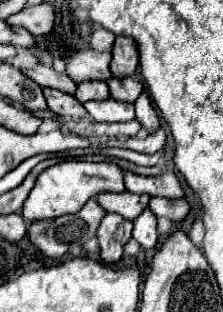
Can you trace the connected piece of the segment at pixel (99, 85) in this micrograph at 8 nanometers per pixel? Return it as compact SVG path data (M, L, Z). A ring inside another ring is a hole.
M85 80L77 84L75 90L75 98L79 102L87 102L87 100L105 100L109 96L109 88L105 82L99 80Z

